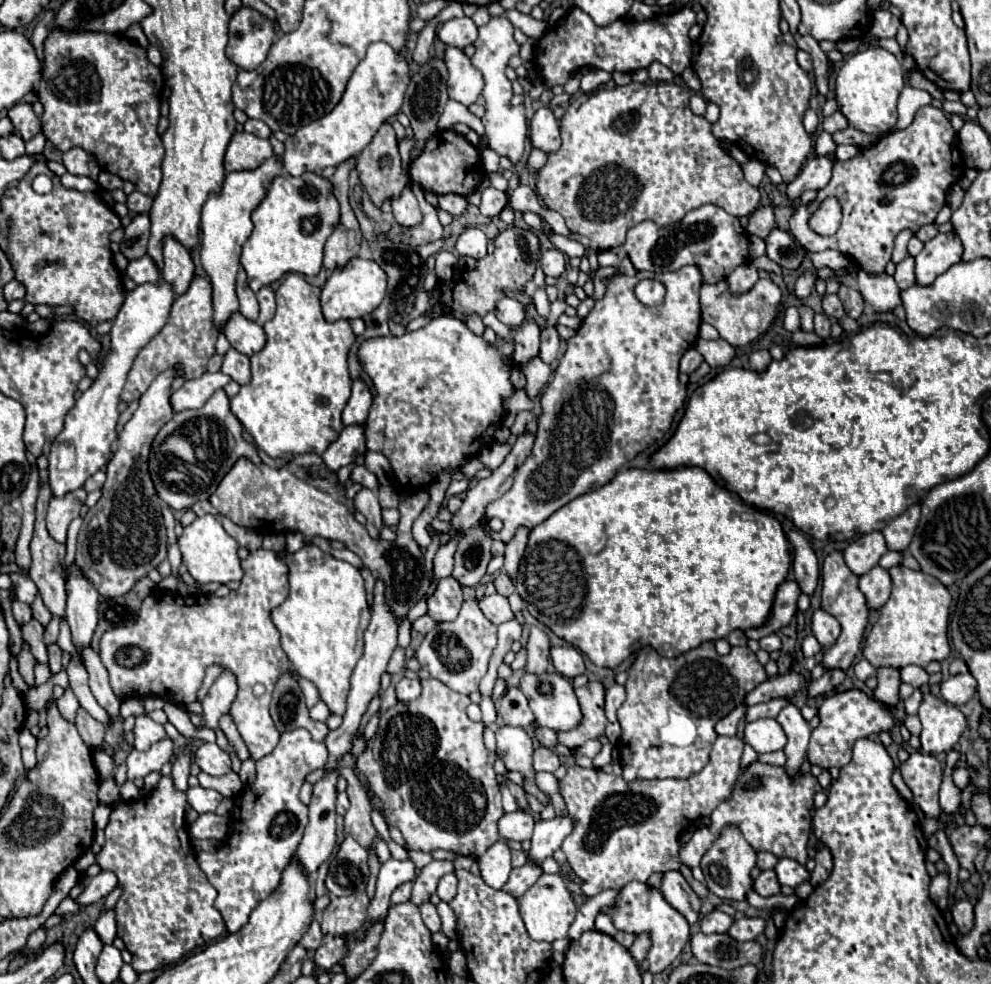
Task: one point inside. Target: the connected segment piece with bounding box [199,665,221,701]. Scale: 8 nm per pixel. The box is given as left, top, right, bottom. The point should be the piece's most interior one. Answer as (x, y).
(213, 672)

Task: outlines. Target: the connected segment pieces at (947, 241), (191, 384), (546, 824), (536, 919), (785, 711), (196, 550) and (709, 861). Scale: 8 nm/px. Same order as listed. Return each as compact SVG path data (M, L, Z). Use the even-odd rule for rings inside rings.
M939 233L935 239L927 241L923 251L915 257L915 283L931 285L935 277L961 261L961 253L963 247L955 233Z
M203 373L197 379L185 381L185 385L171 393L171 405L173 411L185 411L185 409L199 409L205 405L205 401L217 391L223 389L231 377L225 377L225 373Z
M563 811L561 815L555 815L553 819L537 821L531 837L531 851L529 851L531 863L539 865L539 861L543 861L545 857L551 857L561 847L563 839L573 831L573 825L575 821L567 811Z
M543 873L537 883L533 887L529 887L521 897L519 897L519 911L525 923L527 933L531 935L531 939L535 941L549 941L553 943L555 939L563 939L567 937L567 929L575 919L577 907L573 901L573 895L569 893L569 889L565 887L565 881L561 879L561 875L547 875Z
M787 701L787 705L777 715L777 721L781 723L781 727L785 729L785 735L787 735L787 745L783 749L787 753L785 769L793 775L793 773L797 773L801 769L801 763L805 759L811 727L803 719L799 707L793 701Z
M213 515L197 517L189 527L185 527L179 539L179 549L183 553L183 563L187 565L189 575L199 583L229 583L241 581L243 577L241 559L237 555L239 543L221 527L221 523Z
M725 827L719 835L719 839L711 845L711 849L701 859L701 869L705 873L707 889L713 891L721 899L729 901L745 901L747 893L753 891L753 877L751 869L757 863L755 849L743 839L741 831L737 827Z

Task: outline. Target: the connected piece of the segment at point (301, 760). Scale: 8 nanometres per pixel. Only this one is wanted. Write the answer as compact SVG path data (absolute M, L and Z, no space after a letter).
M305 729L285 731L273 753L255 763L255 781L235 797L225 843L213 853L197 855L201 871L219 893L215 907L223 915L229 933L239 931L249 921L249 913L259 905L259 901L277 889L281 873L289 865L307 827L307 805L301 803L299 789L309 771L325 765L327 757L329 753L325 743L313 741Z

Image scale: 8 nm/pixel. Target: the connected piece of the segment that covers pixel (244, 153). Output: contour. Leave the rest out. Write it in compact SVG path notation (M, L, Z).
M235 133L225 153L225 171L245 171L257 169L263 161L273 157L273 147L267 139L259 139L251 133Z

